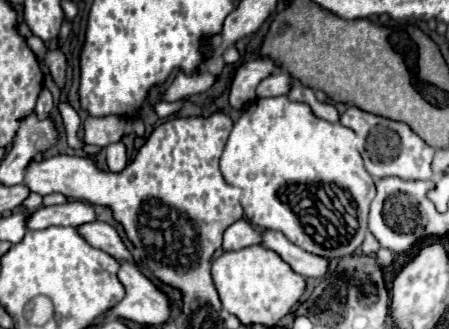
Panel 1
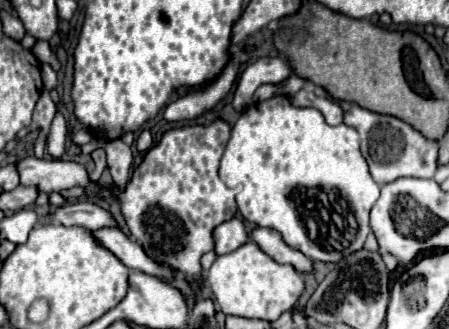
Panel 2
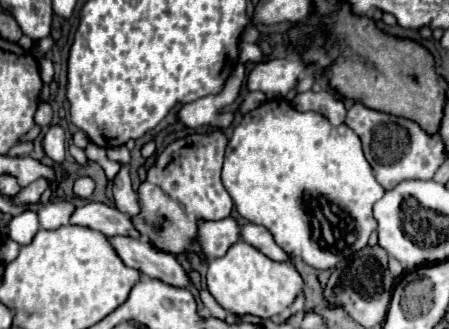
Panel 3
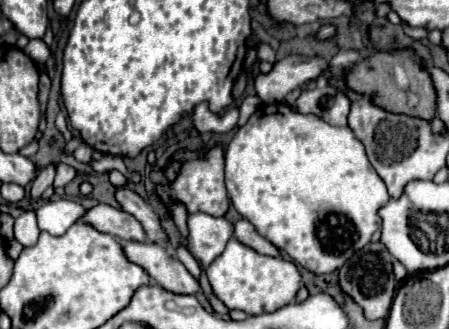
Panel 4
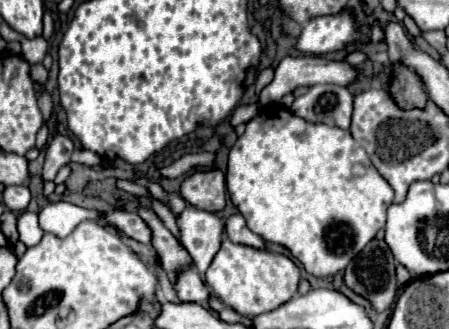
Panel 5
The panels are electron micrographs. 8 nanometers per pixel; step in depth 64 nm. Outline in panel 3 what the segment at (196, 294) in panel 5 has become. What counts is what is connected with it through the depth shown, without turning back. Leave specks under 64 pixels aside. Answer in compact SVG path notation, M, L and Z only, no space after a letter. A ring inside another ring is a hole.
M114 236L110 238L110 242L118 252L118 256L122 258L122 262L126 266L138 268L144 276L162 280L164 284L176 288L190 286L190 278L184 266L170 252L160 252L158 248L152 248L148 240L136 240L128 236Z

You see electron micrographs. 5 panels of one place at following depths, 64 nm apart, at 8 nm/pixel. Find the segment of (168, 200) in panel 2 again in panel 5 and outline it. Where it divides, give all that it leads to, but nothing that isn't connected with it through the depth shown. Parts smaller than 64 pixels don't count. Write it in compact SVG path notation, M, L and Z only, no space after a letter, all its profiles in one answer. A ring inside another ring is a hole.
M218 168L194 172L182 182L182 198L200 210L222 210L226 204L224 174Z

